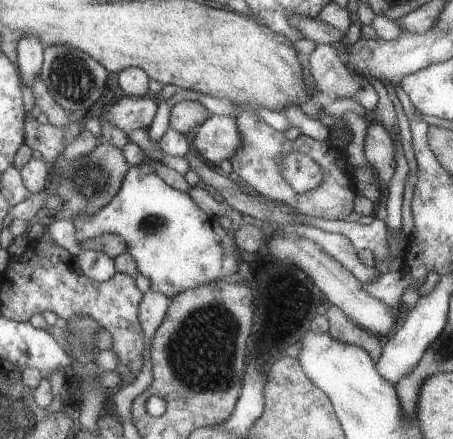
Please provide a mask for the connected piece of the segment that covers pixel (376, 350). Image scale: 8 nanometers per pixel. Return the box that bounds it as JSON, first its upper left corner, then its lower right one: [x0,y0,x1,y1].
[325,306,383,361]

